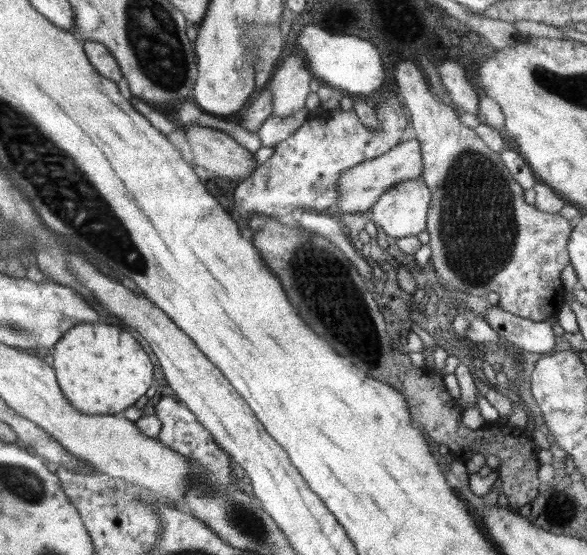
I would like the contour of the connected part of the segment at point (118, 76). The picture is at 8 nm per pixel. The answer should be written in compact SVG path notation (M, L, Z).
M82 41L84 45L84 50L87 55L87 59L91 62L91 65L107 79L114 81L120 92L126 97L129 98L130 91L128 83L121 73L115 57L111 55L109 49L105 48L101 43L96 43L93 41Z

